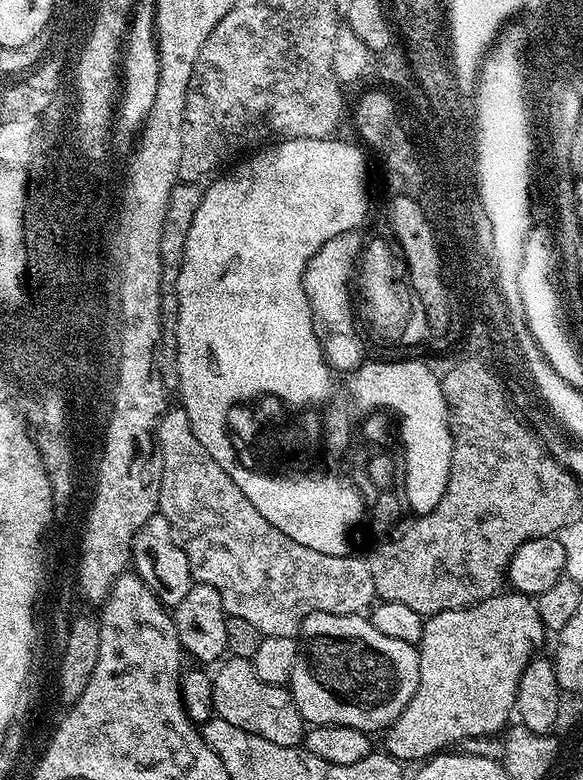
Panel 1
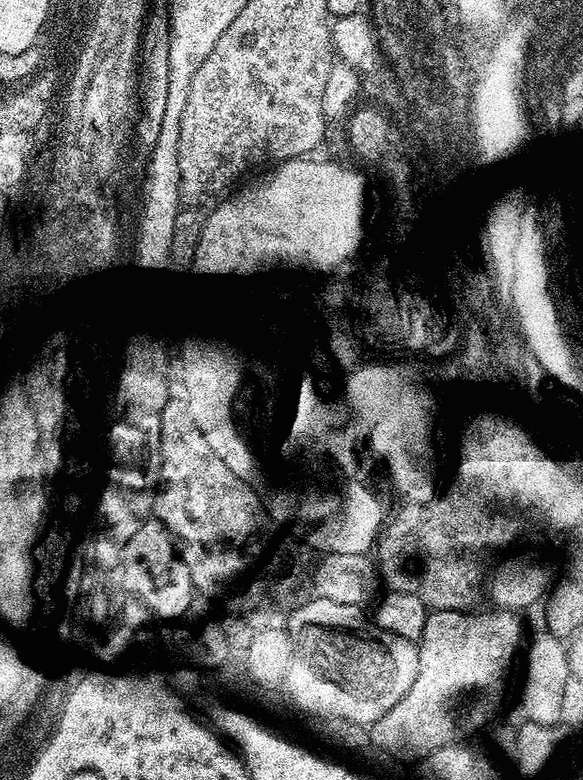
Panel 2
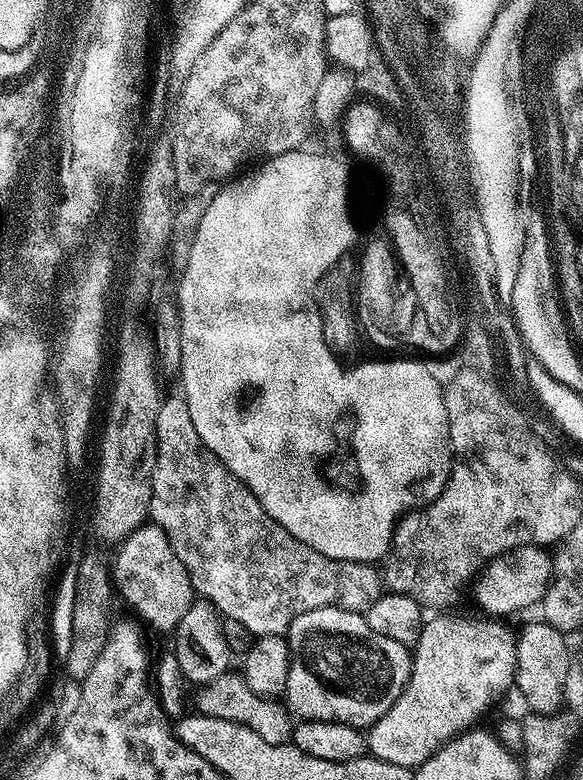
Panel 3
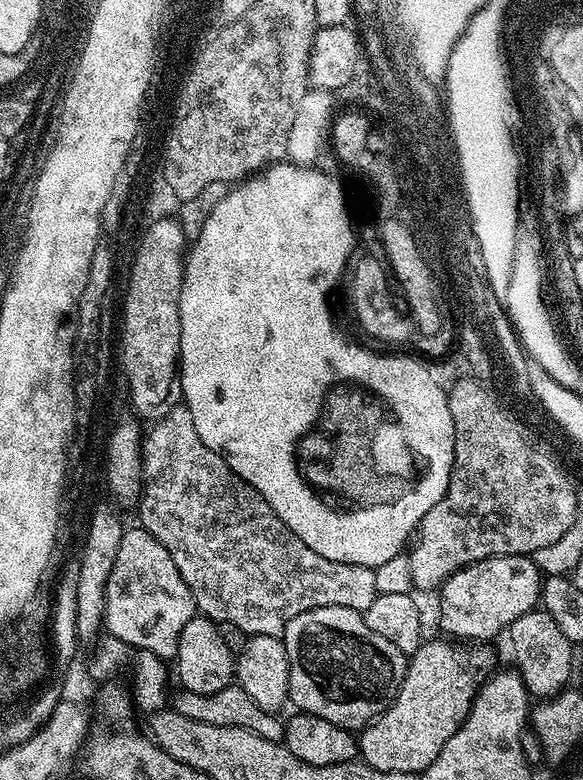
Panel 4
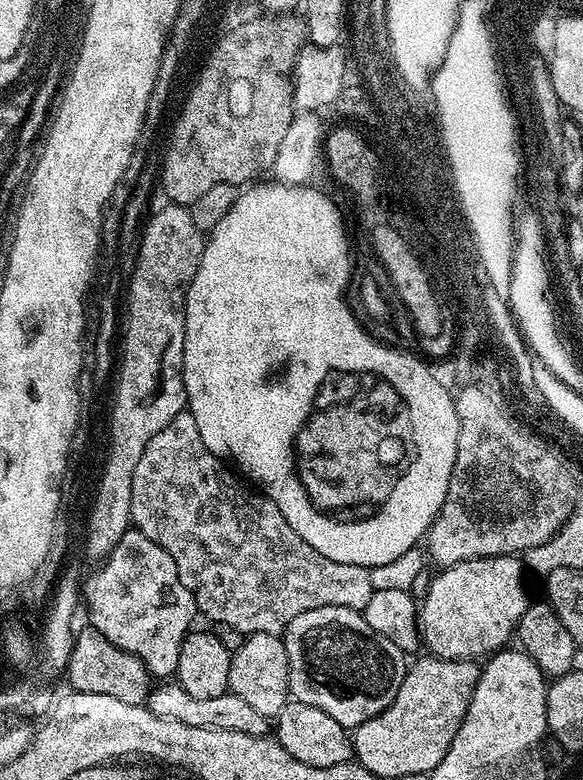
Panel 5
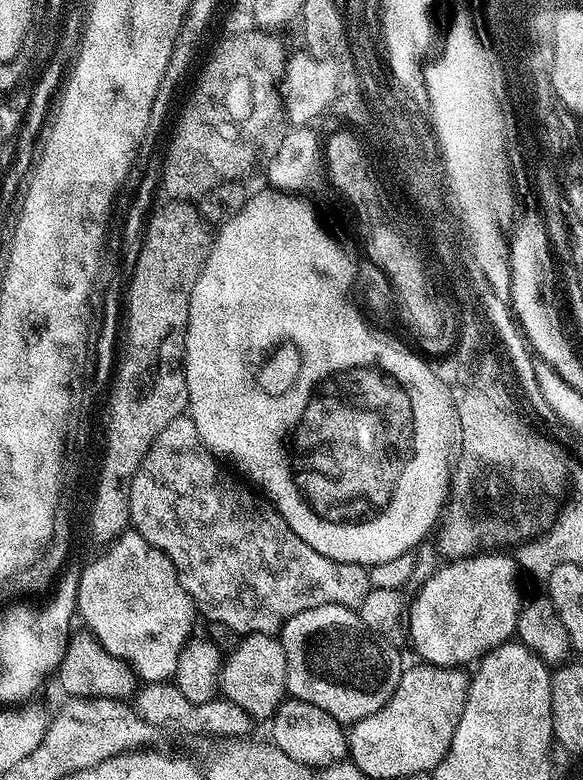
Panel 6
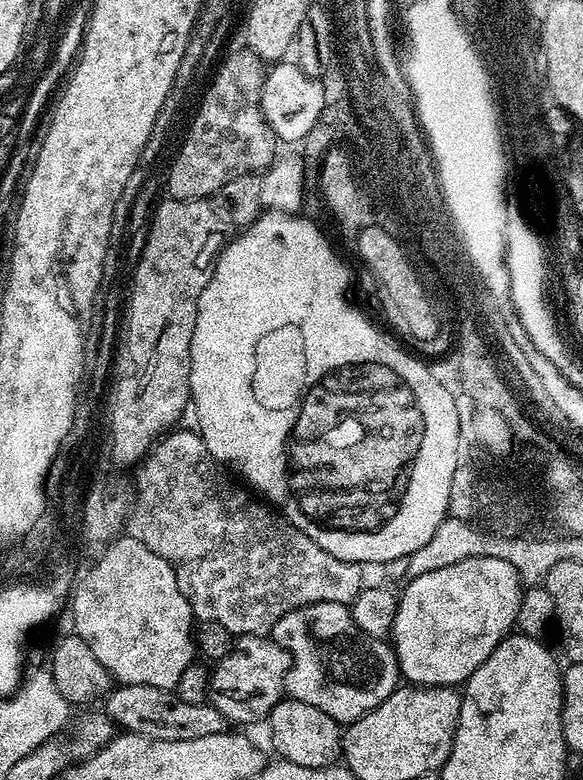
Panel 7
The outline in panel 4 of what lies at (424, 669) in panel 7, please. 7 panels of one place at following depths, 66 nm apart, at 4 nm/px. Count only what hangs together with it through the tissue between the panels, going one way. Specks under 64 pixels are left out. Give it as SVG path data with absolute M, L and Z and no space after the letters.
M517 550L504 552L500 556L490 558L478 566L474 566L469 572L453 580L449 587L443 588L438 597L440 603L440 624L445 628L449 637L460 642L492 642L499 632L503 633L522 614L533 611L541 603L540 595L544 589L549 574L544 567L539 565L534 551Z

